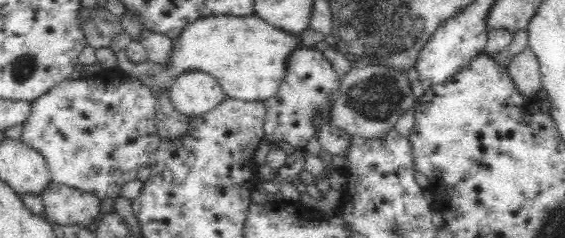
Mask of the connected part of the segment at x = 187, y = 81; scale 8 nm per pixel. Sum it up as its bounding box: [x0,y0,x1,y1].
[167,72,226,118]

